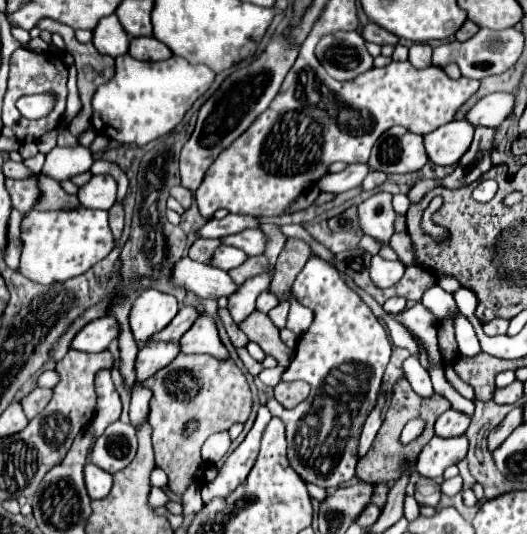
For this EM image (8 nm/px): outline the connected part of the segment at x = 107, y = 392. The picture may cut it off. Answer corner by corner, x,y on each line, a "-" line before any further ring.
101,369
97,373
95,391
97,391
97,409
93,417
93,427
95,427
95,437
99,437
121,415
121,399
113,387
109,369

